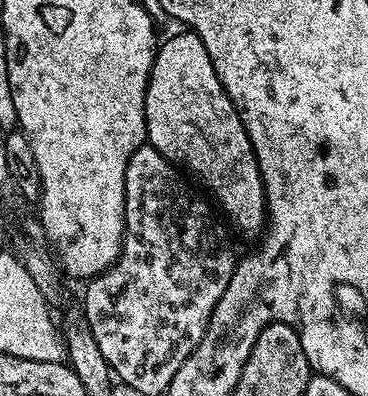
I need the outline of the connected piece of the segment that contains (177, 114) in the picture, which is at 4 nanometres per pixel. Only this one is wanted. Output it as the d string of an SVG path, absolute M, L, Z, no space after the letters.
M182 29L179 35L174 35L171 39L165 39L166 38L163 38L161 40L158 53L154 56L150 83L146 86L146 138L149 146L156 148L165 159L181 165L187 172L189 172L188 170L195 171L195 173L206 182L207 189L214 191L215 197L218 198L219 205L222 206L223 212L221 211L221 214L223 216L226 214L244 234L255 235L255 237L261 236L268 222L268 216L266 214L266 190L262 184L262 174L258 168L256 153L252 149L252 141L248 137L248 133L244 129L244 125L236 113L234 102L228 97L228 93L224 89L220 77L216 77L216 69L212 65L212 57L208 57L208 49L204 49L204 41L200 41L200 37L195 31L192 29Z

